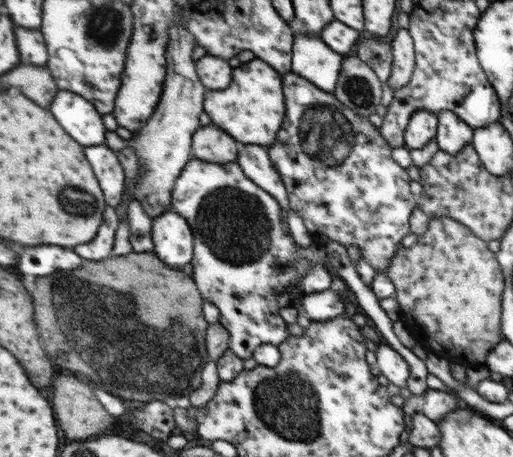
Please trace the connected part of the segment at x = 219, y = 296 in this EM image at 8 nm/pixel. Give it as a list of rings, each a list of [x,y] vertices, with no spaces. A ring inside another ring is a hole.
[[[192,158],[187,162],[186,168],[183,169],[181,176],[177,178],[176,185],[173,186],[173,204],[172,210],[176,213],[183,216],[188,221],[188,224],[191,226],[192,234],[194,235],[194,255],[193,260],[191,261],[194,266],[194,278],[196,280],[196,286],[199,286],[200,294],[206,301],[213,302],[220,312],[220,321],[219,324],[222,324],[228,334],[230,334],[229,349],[236,355],[238,358],[245,359],[252,357],[252,353],[258,346],[261,344],[273,344],[278,346],[280,343],[287,340],[290,336],[288,333],[288,324],[283,320],[282,309],[285,306],[292,307],[297,305],[297,303],[304,298],[304,278],[300,280],[300,270],[296,270],[296,263],[300,262],[300,252],[298,252],[298,245],[292,237],[286,236],[284,232],[284,226],[282,226],[282,210],[280,210],[280,204],[274,200],[274,196],[268,194],[268,191],[265,191],[260,185],[252,182],[252,179],[249,179],[244,173],[241,166],[237,161],[220,164],[220,163],[211,163],[206,162],[202,159]]]

